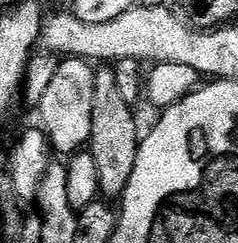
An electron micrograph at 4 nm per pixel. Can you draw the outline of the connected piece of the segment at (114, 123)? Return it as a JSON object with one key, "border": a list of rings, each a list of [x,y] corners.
{"border":[[[97,68],[94,83],[94,123],[90,127],[87,148],[94,155],[94,163],[98,166],[101,194],[108,199],[123,198],[130,183],[130,175],[134,175],[134,163],[138,163],[142,128],[140,129],[132,112],[133,106],[128,105],[126,99],[122,99],[115,78],[115,68]]]}

